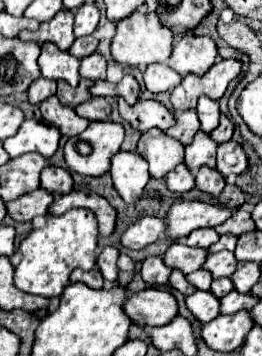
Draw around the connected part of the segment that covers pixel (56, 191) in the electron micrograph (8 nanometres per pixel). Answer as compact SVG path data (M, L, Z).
M46 166L44 172L40 174L40 188L44 188L46 192L50 192L54 196L68 194L68 192L72 192L72 176L64 168Z

